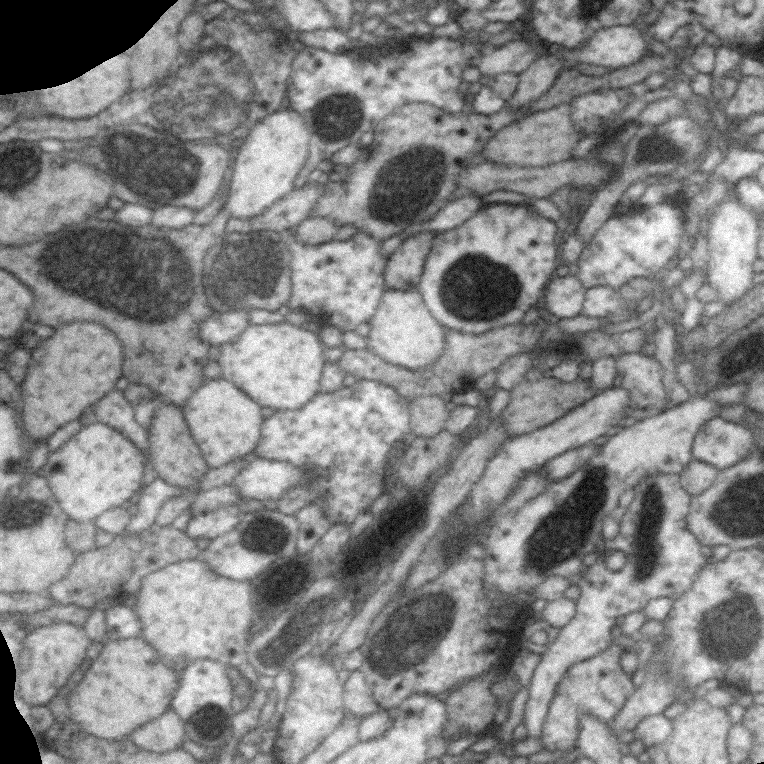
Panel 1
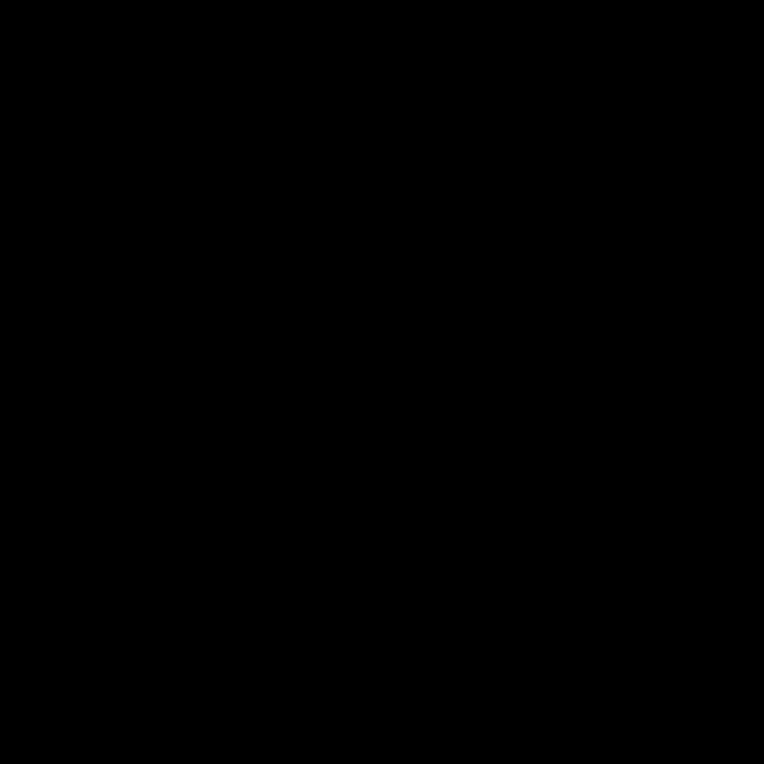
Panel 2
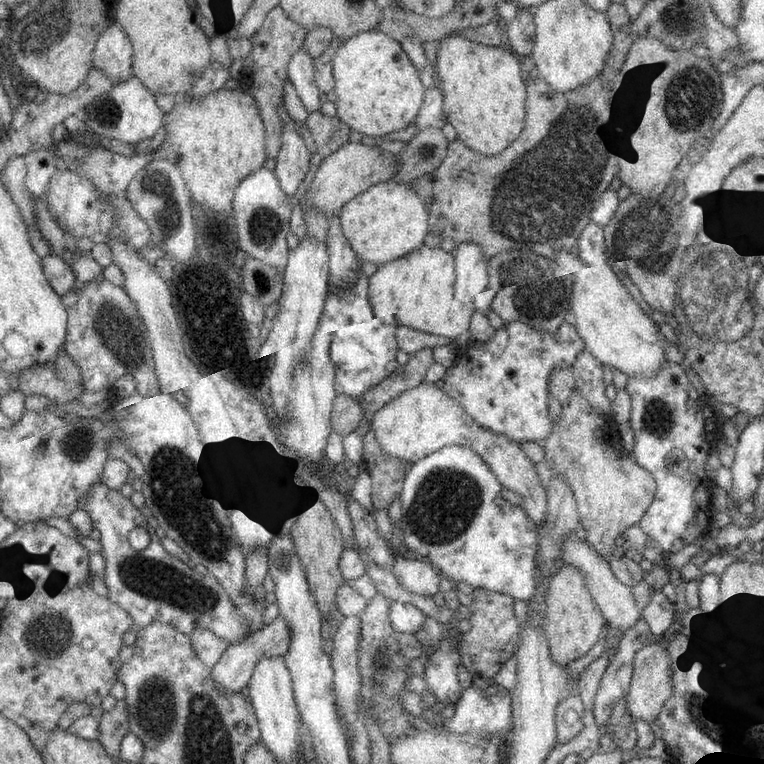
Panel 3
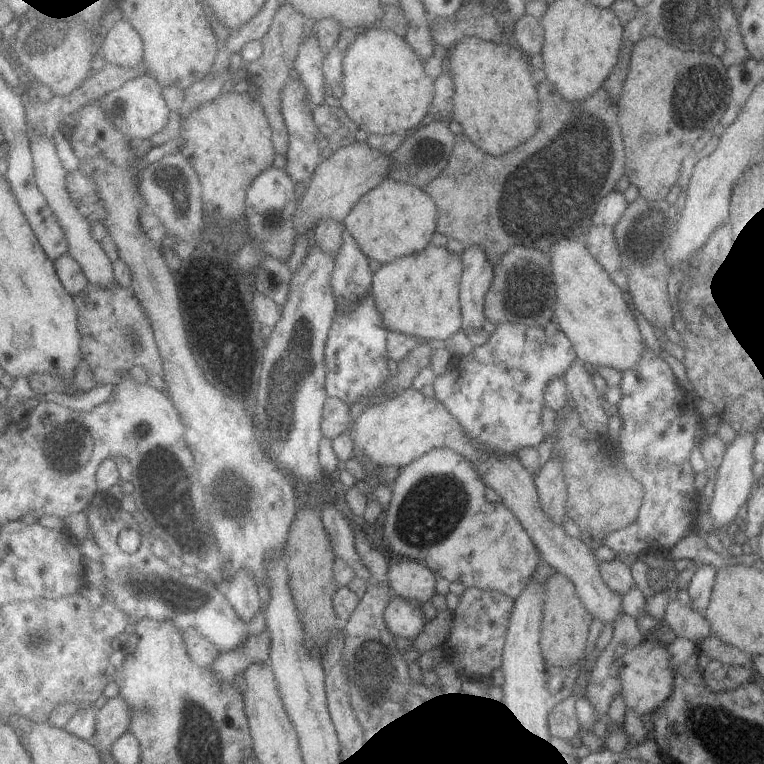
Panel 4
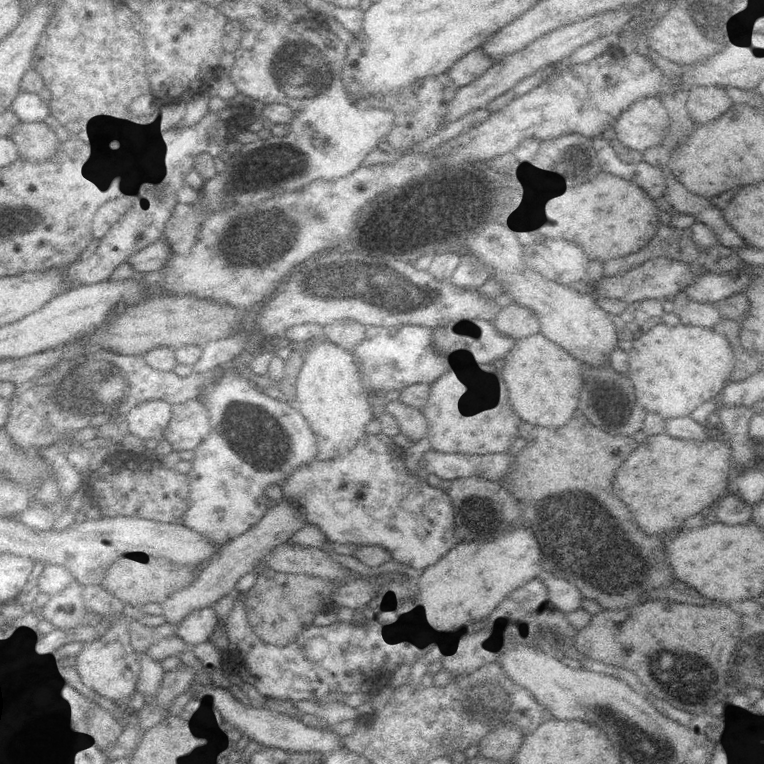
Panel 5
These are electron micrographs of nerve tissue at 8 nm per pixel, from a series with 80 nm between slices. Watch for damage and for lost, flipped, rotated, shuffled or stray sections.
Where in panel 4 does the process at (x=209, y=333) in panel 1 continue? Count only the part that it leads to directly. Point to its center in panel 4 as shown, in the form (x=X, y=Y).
(x=476, y=278)

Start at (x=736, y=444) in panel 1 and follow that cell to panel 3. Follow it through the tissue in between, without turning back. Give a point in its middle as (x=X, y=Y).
(x=232, y=673)

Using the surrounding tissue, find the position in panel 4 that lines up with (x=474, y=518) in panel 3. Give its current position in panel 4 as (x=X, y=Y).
(x=465, y=521)

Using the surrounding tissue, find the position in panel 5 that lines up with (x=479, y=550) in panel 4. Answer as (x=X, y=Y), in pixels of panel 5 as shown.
(x=220, y=488)

